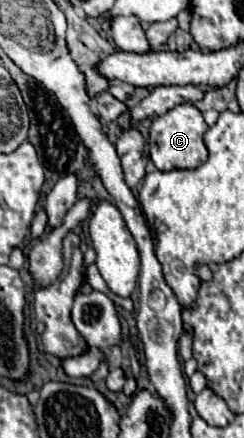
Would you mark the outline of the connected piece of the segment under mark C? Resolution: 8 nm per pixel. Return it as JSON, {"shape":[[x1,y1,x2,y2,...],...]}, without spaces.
{"shape":[[183,102,165,116,155,118,149,128,149,156,157,170,201,166,207,160,207,148,203,144,203,134,207,132,207,128,209,126,205,124,203,114,191,102]]}

